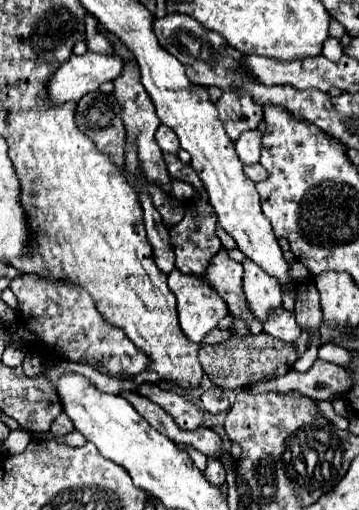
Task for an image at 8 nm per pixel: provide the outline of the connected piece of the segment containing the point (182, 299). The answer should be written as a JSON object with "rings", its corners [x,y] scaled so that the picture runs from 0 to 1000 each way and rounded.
{"rings":[[[485,527],[468,543],[468,563],[496,590],[501,641],[535,673],[563,673],[563,665],[607,641],[613,625],[635,618],[624,586],[546,543]]]}

